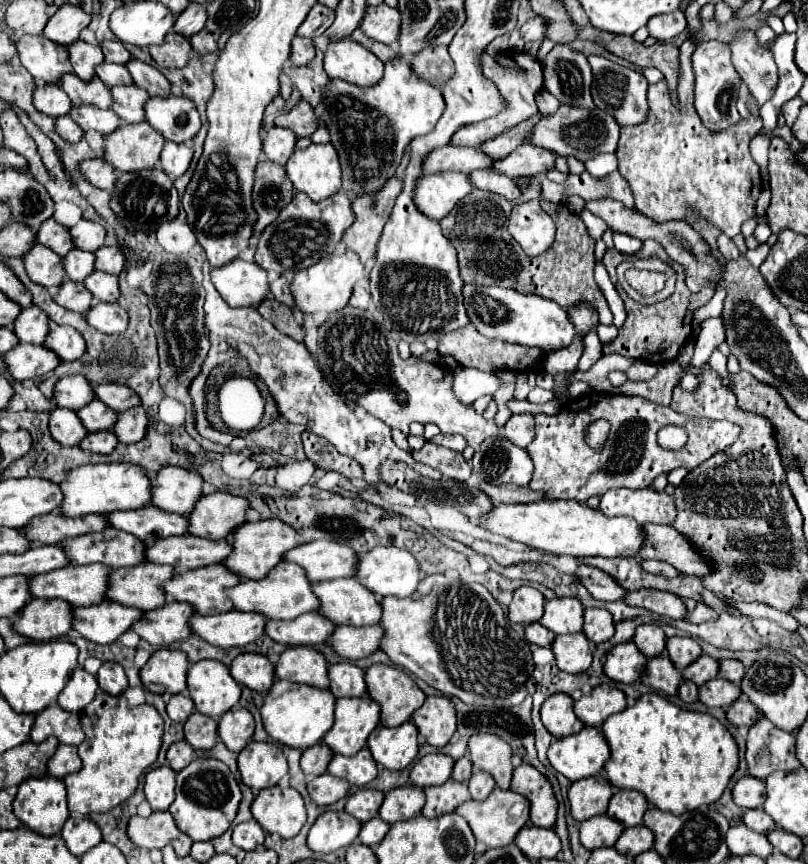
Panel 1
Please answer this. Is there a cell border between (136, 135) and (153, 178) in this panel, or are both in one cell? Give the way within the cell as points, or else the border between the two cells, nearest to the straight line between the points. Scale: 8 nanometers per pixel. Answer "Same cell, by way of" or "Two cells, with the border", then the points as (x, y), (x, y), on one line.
Two cells, with the border (119, 174), (125, 172), (143, 171), (144, 169), (152, 169), (152, 167), (155, 167), (157, 164), (159, 164)

